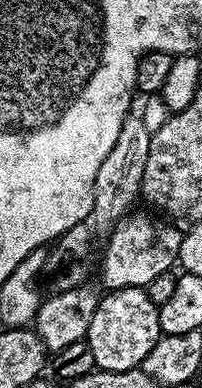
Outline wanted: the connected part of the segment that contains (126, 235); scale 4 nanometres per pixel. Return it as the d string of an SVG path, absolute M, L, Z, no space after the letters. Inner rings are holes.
M133 211L112 226L109 245L103 253L101 275L106 288L146 288L158 275L170 272L178 262L183 242L182 230L175 224L161 221L158 226L147 215Z

